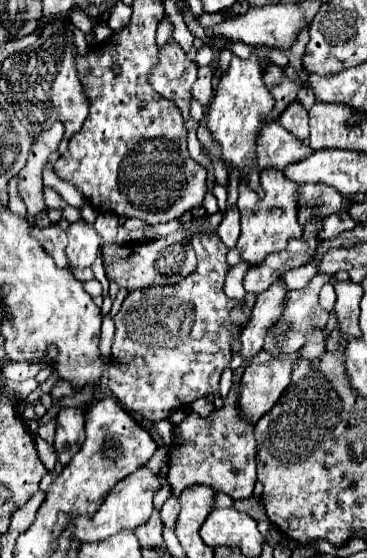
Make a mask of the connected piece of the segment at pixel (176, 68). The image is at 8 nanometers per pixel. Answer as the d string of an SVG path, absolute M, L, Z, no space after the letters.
M167 43L159 51L159 63L151 71L153 89L167 99L173 99L181 109L185 121L190 116L191 85L197 79L197 65L187 59L177 43Z

